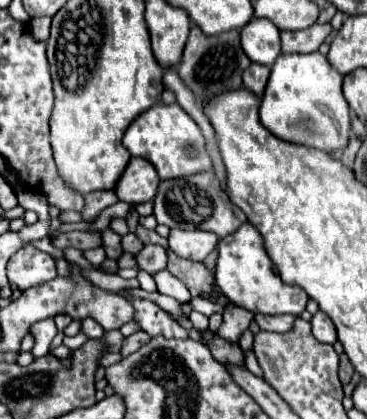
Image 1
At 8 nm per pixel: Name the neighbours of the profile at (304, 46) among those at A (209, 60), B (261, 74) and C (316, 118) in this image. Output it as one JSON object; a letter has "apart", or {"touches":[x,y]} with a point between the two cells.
{"A":"apart","B":"apart","C":{"touches":[299,53]}}

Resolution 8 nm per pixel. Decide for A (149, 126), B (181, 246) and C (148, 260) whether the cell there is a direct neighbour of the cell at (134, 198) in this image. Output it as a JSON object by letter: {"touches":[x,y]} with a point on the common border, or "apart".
{"A":{"touches":[151,163]},"B":"apart","C":"apart"}

